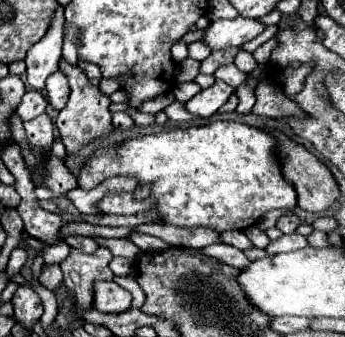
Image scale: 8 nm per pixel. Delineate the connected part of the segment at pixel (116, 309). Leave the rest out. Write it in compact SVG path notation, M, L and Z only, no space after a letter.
M114 281L94 285L94 307L102 313L122 313L132 307L132 295Z

